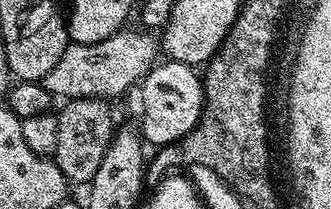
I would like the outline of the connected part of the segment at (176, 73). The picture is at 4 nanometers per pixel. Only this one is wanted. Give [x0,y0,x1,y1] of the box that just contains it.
[138,60,203,148]

